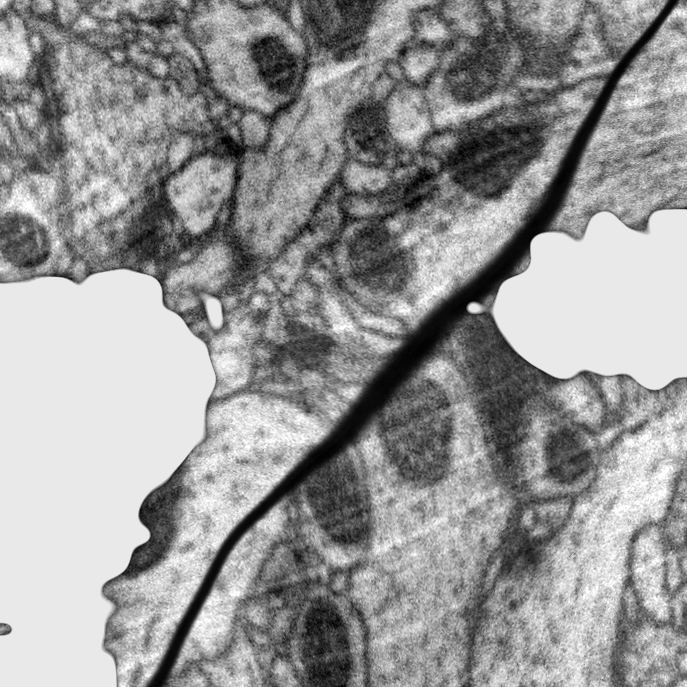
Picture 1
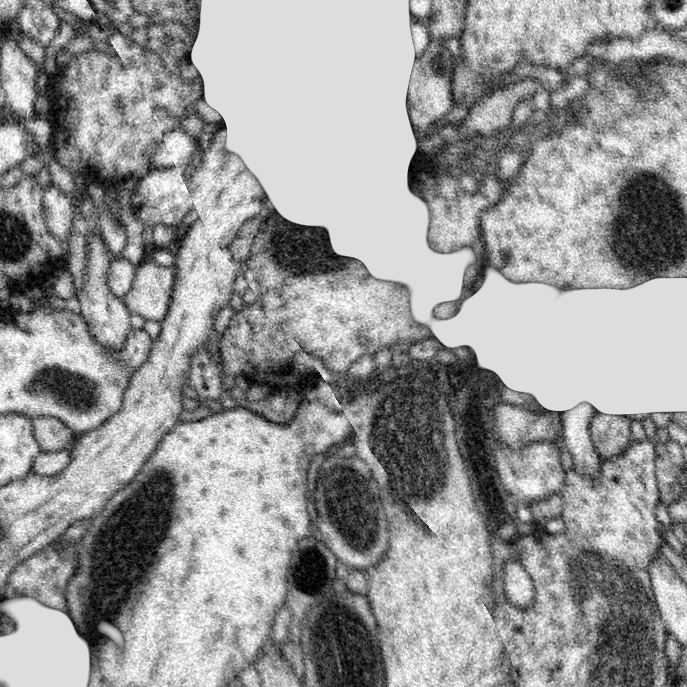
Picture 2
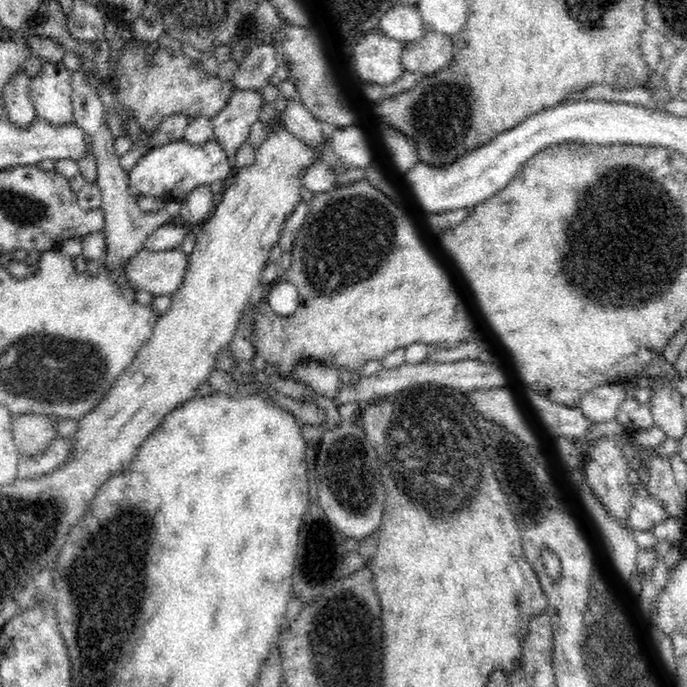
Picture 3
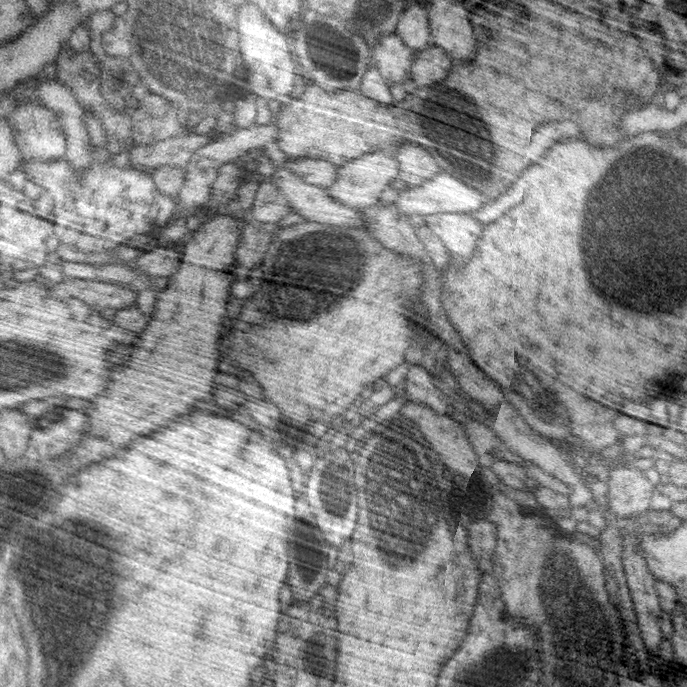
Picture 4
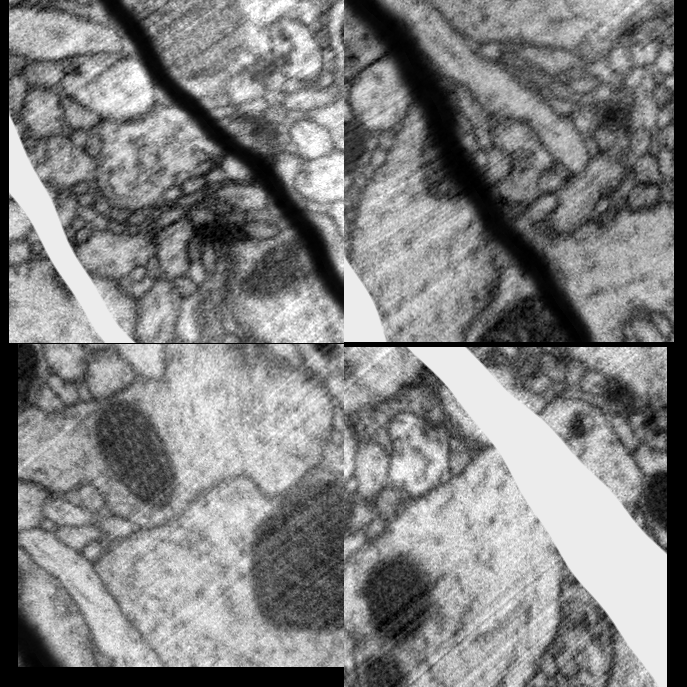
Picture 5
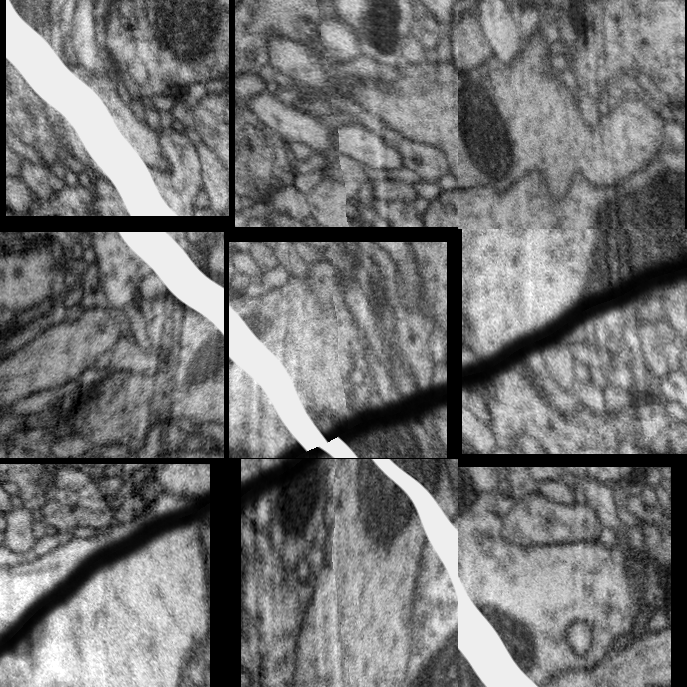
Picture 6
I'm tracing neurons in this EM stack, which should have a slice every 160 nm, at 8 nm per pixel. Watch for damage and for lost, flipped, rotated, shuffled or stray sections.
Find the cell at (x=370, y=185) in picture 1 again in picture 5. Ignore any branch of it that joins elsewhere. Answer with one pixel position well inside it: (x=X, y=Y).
(x=315, y=143)

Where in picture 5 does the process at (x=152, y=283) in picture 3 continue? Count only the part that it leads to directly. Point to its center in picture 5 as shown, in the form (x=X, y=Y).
(x=103, y=251)

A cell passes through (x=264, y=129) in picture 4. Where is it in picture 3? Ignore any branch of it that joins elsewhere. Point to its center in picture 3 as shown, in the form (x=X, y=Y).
(x=232, y=123)

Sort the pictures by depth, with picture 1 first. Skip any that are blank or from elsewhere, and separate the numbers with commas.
1, 2, 3, 4, 5, 6

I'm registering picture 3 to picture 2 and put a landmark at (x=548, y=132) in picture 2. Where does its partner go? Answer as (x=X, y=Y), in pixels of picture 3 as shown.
(x=539, y=153)

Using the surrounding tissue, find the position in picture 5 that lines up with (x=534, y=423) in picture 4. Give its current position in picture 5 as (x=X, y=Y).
(x=532, y=86)

